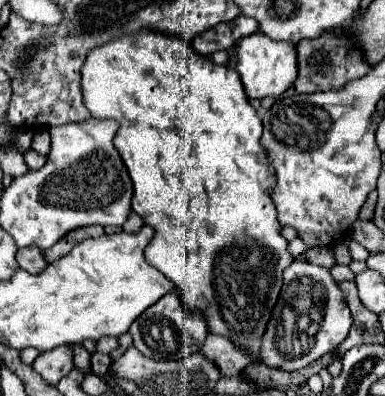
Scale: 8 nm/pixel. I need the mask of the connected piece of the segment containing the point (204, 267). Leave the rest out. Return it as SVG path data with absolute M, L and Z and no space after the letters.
M141 30L139 34L129 34L123 38L117 38L115 42L109 42L107 46L95 48L87 54L87 60L81 68L83 80L83 98L85 106L91 110L95 118L113 118L119 122L119 130L115 136L115 148L119 150L129 176L133 180L133 210L143 218L147 226L151 226L157 234L145 248L145 260L163 272L179 290L179 298L185 306L185 310L199 310L205 316L207 330L211 334L223 336L231 340L239 350L243 350L245 356L251 358L251 362L261 362L261 338L267 330L267 322L271 318L273 306L277 302L279 290L281 290L281 274L283 270L295 260L287 250L287 240L281 236L281 224L277 222L277 210L271 198L271 192L275 188L275 168L271 166L267 158L267 150L261 146L261 120L255 112L255 108L249 104L243 86L239 82L239 76L235 70L227 66L217 66L209 58L203 58L195 54L187 42L175 38L175 36L163 36L157 32Z

